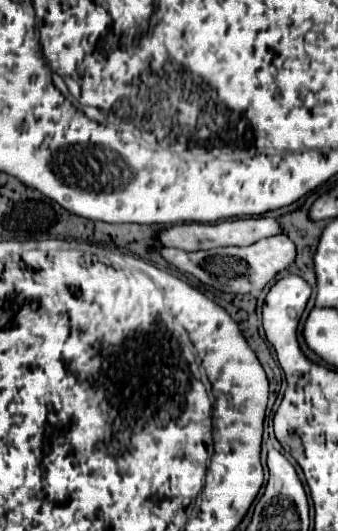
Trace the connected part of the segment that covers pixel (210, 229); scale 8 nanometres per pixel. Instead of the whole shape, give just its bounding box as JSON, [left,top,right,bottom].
[161,217,283,251]

